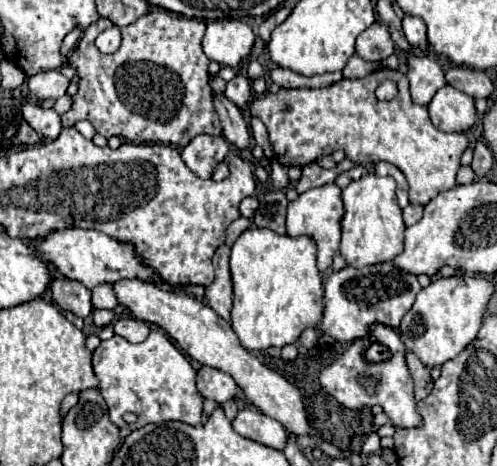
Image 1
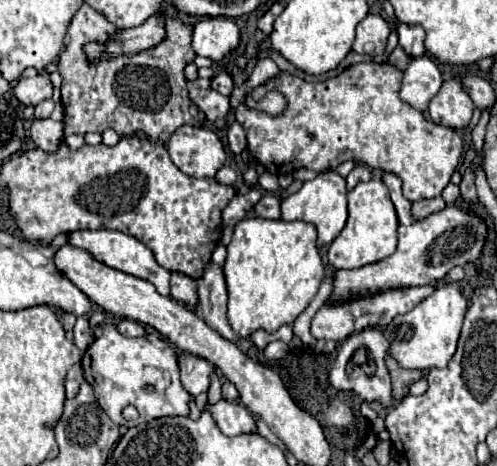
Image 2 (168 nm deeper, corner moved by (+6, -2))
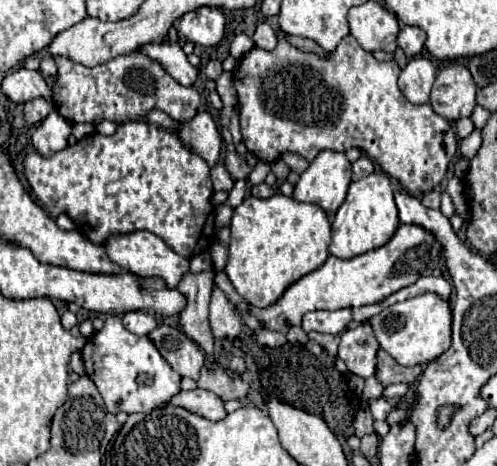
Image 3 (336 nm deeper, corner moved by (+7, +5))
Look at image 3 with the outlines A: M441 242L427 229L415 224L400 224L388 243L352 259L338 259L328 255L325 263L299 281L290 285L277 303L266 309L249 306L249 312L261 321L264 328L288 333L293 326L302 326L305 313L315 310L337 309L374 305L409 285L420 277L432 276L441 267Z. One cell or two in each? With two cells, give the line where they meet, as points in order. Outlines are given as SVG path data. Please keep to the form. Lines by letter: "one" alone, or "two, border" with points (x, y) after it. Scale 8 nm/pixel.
A: one

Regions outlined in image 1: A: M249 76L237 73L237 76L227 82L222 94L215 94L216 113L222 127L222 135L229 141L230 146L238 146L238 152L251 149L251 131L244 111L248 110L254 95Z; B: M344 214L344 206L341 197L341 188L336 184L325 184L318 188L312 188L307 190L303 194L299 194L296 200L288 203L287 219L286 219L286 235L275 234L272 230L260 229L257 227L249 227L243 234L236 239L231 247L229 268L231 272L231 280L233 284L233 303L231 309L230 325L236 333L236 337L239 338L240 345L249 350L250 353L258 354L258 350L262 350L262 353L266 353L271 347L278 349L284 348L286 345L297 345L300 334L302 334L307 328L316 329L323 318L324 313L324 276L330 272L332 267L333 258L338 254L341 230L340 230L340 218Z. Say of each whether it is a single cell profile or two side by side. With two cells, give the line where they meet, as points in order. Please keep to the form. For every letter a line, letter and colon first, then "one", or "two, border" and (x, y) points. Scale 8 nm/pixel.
A: two, border (223, 93), (229, 101), (244, 110)
B: two, border (286, 235), (290, 237), (306, 236), (312, 240), (316, 249), (316, 266), (322, 275)

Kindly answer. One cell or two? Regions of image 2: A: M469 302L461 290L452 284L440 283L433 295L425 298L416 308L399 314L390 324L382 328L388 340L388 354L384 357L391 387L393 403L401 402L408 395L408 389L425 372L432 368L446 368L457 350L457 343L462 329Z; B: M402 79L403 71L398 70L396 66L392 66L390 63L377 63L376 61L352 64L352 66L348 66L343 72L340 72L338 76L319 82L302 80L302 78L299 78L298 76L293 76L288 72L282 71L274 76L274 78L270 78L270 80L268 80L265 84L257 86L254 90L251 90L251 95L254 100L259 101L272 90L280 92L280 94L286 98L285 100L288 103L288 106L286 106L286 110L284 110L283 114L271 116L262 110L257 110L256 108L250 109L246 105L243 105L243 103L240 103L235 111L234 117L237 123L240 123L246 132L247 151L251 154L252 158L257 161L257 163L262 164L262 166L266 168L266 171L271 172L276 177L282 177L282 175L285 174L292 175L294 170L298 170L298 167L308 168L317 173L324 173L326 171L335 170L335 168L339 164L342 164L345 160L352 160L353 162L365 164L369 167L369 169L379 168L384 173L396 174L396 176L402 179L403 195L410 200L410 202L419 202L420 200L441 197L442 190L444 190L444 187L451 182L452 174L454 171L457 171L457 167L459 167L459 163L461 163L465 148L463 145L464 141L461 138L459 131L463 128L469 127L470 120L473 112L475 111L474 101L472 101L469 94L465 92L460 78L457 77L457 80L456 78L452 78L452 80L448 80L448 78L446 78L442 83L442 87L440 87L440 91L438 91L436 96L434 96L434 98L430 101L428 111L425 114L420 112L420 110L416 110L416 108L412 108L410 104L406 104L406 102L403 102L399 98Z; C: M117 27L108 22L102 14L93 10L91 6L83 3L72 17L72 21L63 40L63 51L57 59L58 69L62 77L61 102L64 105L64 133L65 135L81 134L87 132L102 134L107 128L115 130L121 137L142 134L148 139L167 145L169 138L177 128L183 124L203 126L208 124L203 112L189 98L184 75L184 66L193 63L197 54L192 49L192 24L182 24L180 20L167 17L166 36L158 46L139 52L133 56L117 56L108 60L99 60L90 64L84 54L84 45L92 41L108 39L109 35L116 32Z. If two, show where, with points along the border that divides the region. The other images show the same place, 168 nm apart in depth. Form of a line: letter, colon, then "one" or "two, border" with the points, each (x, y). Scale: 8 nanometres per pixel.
A: two, border (387, 354), (401, 367), (420, 369), (424, 372)
B: two, border (426, 113), (435, 123), (446, 125), (458, 132)
C: one

